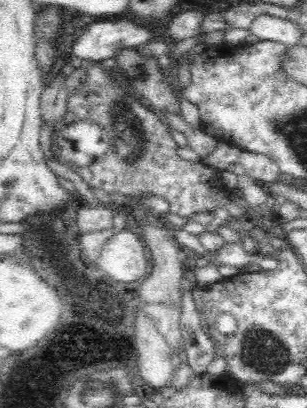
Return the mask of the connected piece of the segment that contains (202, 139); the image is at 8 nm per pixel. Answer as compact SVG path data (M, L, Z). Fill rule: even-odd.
M156 111L159 119L169 126L170 129L176 128L178 131L182 132L187 137L187 144L189 147L198 154L200 161L206 160L217 151L216 148L219 147L220 140L211 134L208 134L204 129L195 129L189 123L186 123L182 118L176 118L174 114L168 114Z

